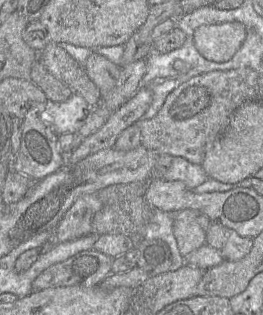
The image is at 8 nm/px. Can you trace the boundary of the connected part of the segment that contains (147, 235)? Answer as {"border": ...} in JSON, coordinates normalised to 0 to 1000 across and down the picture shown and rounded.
{"border":[[[586,660],[570,702],[548,721],[532,759],[601,759],[639,775],[654,806],[646,863],[684,854],[707,838],[658,740],[658,692],[650,676]]]}

